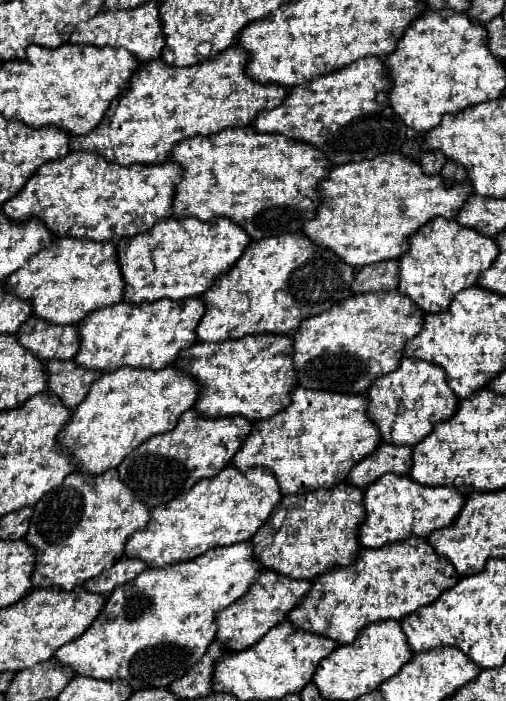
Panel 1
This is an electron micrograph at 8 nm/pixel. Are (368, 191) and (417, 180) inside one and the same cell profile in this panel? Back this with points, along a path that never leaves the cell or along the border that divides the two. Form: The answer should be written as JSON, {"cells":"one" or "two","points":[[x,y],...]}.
{"cells":"one","points":[[403,188]]}

